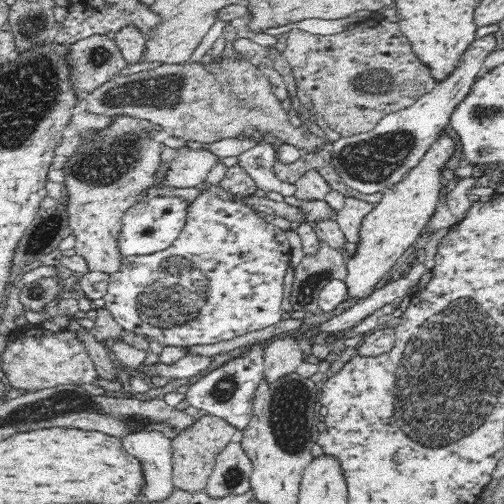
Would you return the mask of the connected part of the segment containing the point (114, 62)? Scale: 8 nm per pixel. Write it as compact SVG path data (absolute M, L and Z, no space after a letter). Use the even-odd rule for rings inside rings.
M94 35L68 46L66 62L71 67L74 92L81 97L119 75L127 62L115 39Z

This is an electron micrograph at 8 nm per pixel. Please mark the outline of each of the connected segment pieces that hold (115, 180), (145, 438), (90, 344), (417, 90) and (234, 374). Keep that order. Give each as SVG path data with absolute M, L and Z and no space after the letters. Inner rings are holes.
M114 116L108 128L98 131L98 138L88 140L86 144L82 144L78 148L78 152L74 152L70 158L64 160L64 167L62 168L65 174L63 182L68 194L68 201L66 204L66 212L68 213L68 222L73 234L76 238L74 254L80 255L88 263L88 270L90 272L105 272L106 274L114 274L118 272L121 266L123 256L119 251L119 244L117 243L121 220L123 214L138 202L138 200L146 199L145 190L148 190L152 185L155 196L179 197L186 201L193 202L202 190L192 186L192 188L166 188L161 186L161 180L155 178L162 161L160 161L160 154L163 151L162 142L154 139L154 134L157 127L149 120L143 118L134 118L133 116Z
M141 431L122 438L124 448L142 464L142 498L138 502L158 502L176 489L173 483L171 441L160 431Z
M74 315L69 316L69 324L67 330L74 331L76 335L84 342L84 347L88 351L88 355L97 371L97 377L100 379L114 381L118 370L114 368L114 364L109 359L105 344L96 340L95 336L81 325Z
M375 18L352 30L328 36L312 35L296 28L286 31L288 40L281 56L290 63L295 83L310 98L313 112L324 118L326 126L342 137L368 132L383 116L410 107L436 86L430 67L420 62L397 23Z
M260 342L252 344L250 351L240 357L234 357L222 367L216 368L206 376L198 378L194 384L189 385L186 399L190 405L204 410L208 415L213 415L229 422L238 430L242 431L248 426L253 414L253 401L256 389L264 379L263 348Z

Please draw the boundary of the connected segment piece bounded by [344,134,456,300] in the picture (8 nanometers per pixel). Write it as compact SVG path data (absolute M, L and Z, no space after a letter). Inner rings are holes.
M441 134L415 168L384 191L380 202L362 219L356 252L345 259L347 296L356 300L368 298L396 260L420 237L420 230L428 224L436 210L441 197L442 170L452 158L454 150L454 140Z

